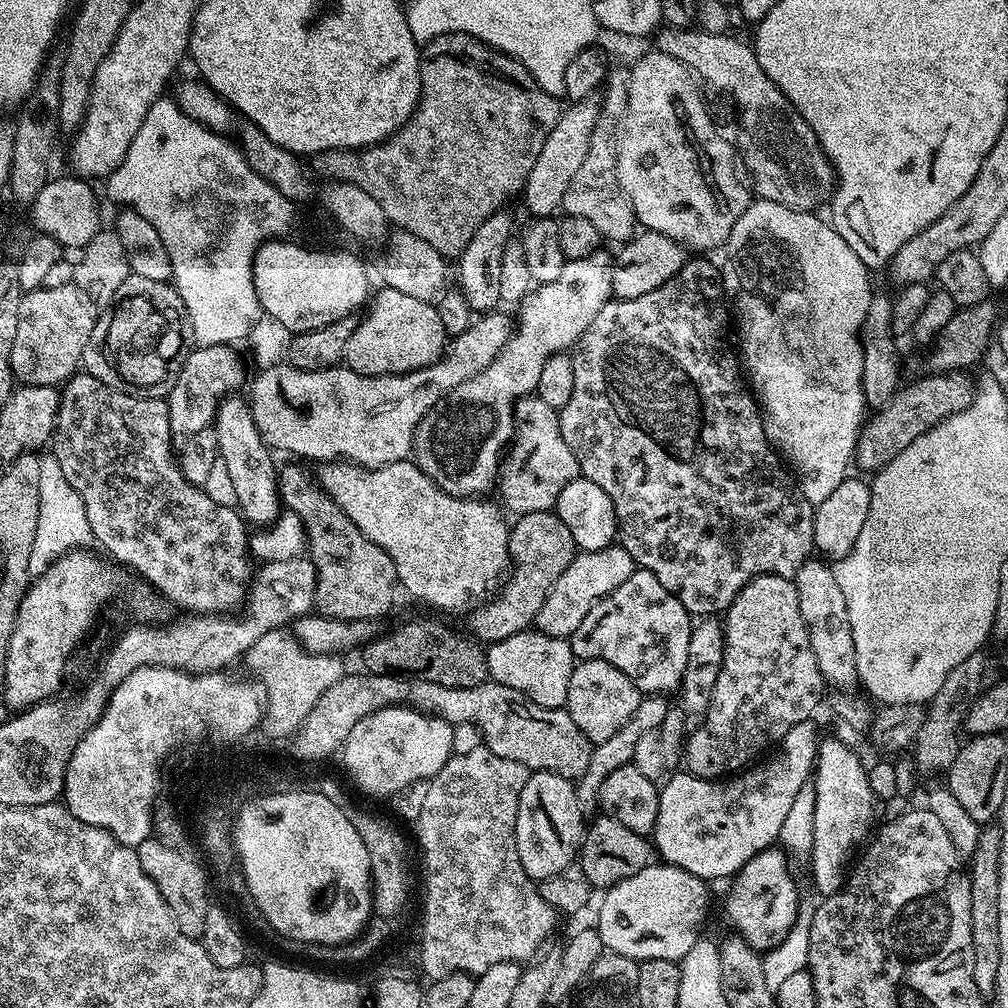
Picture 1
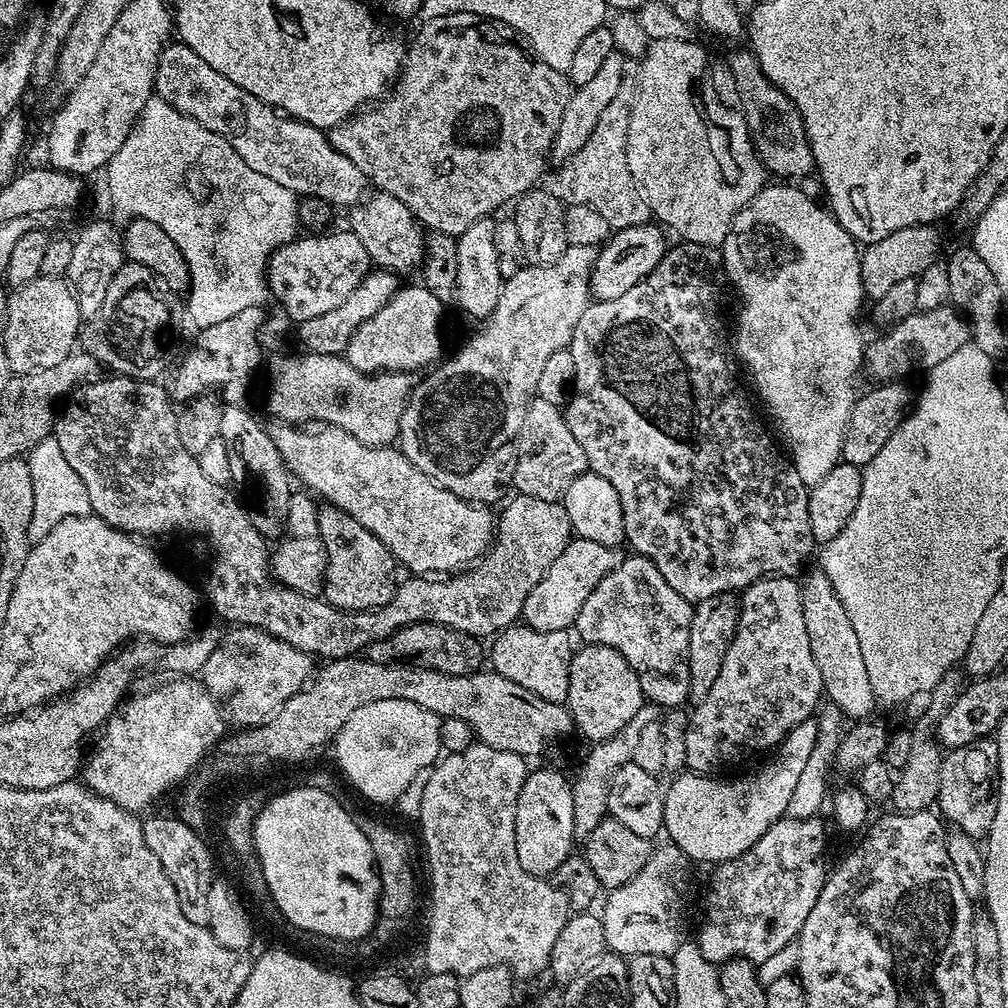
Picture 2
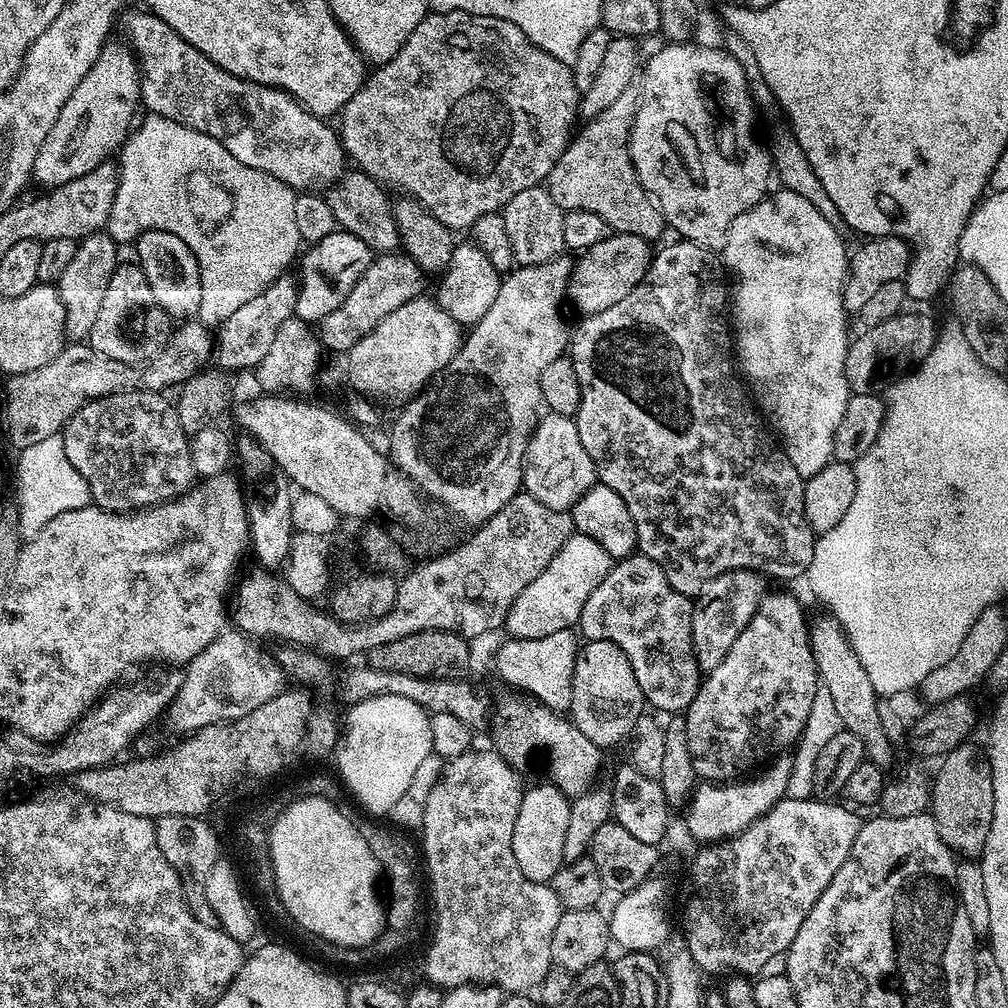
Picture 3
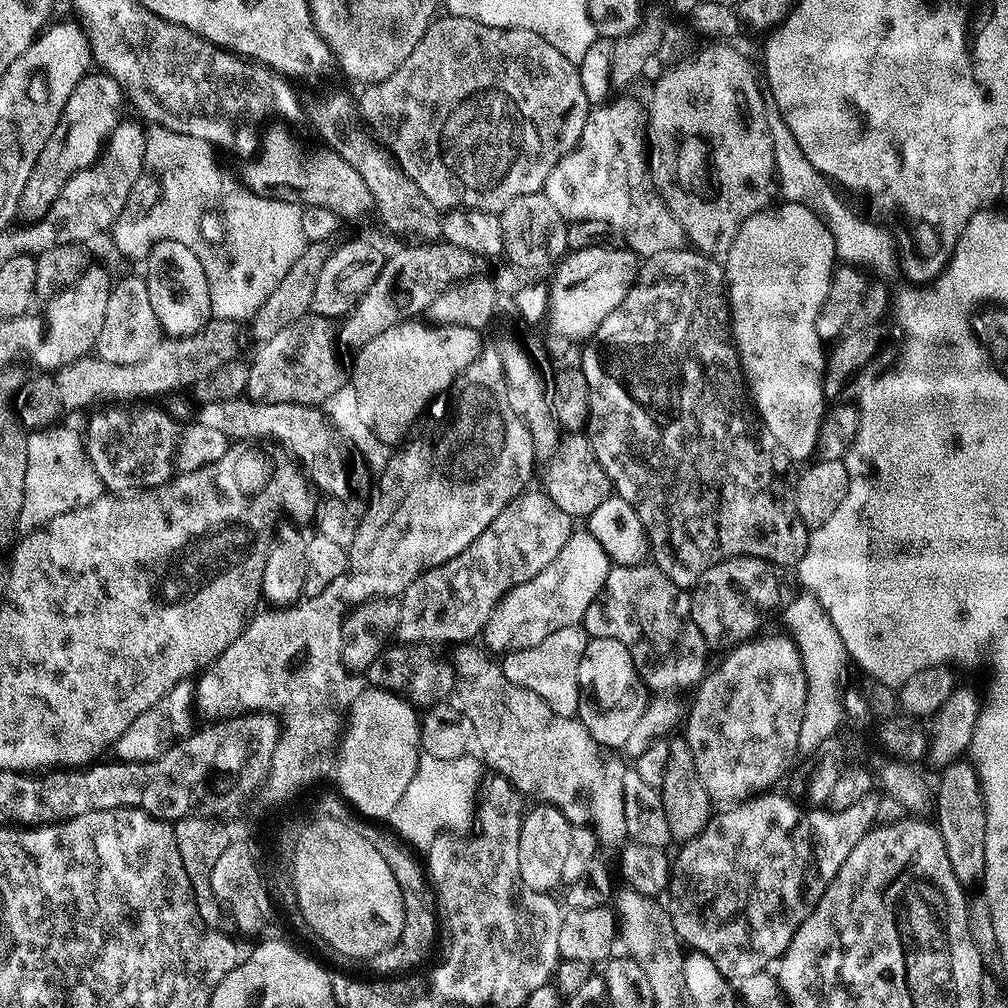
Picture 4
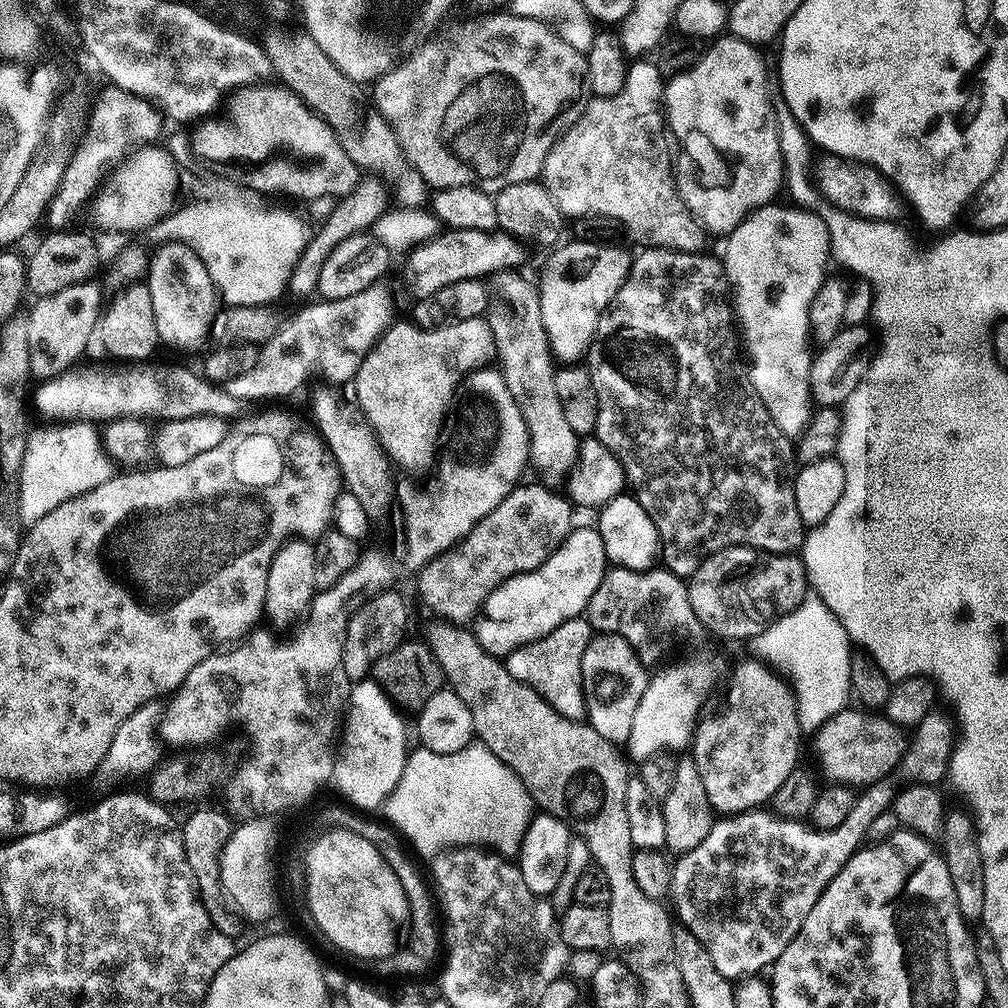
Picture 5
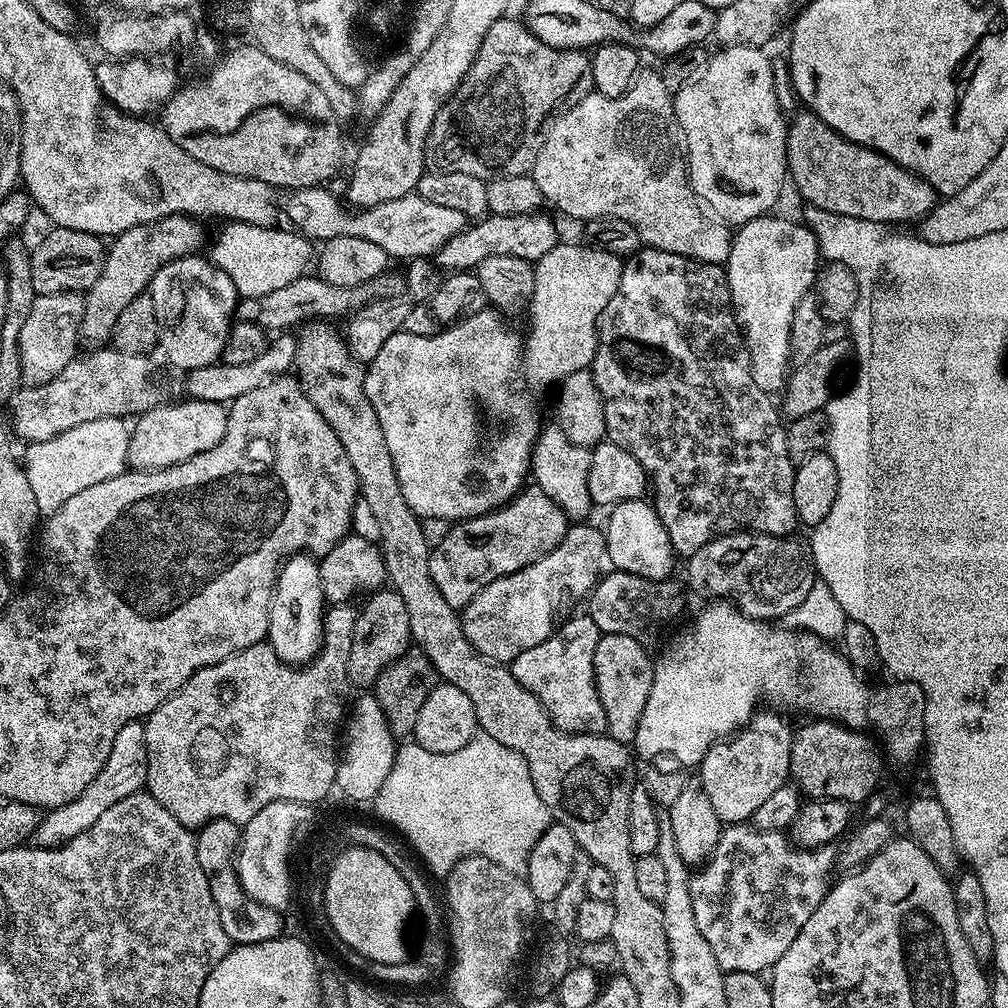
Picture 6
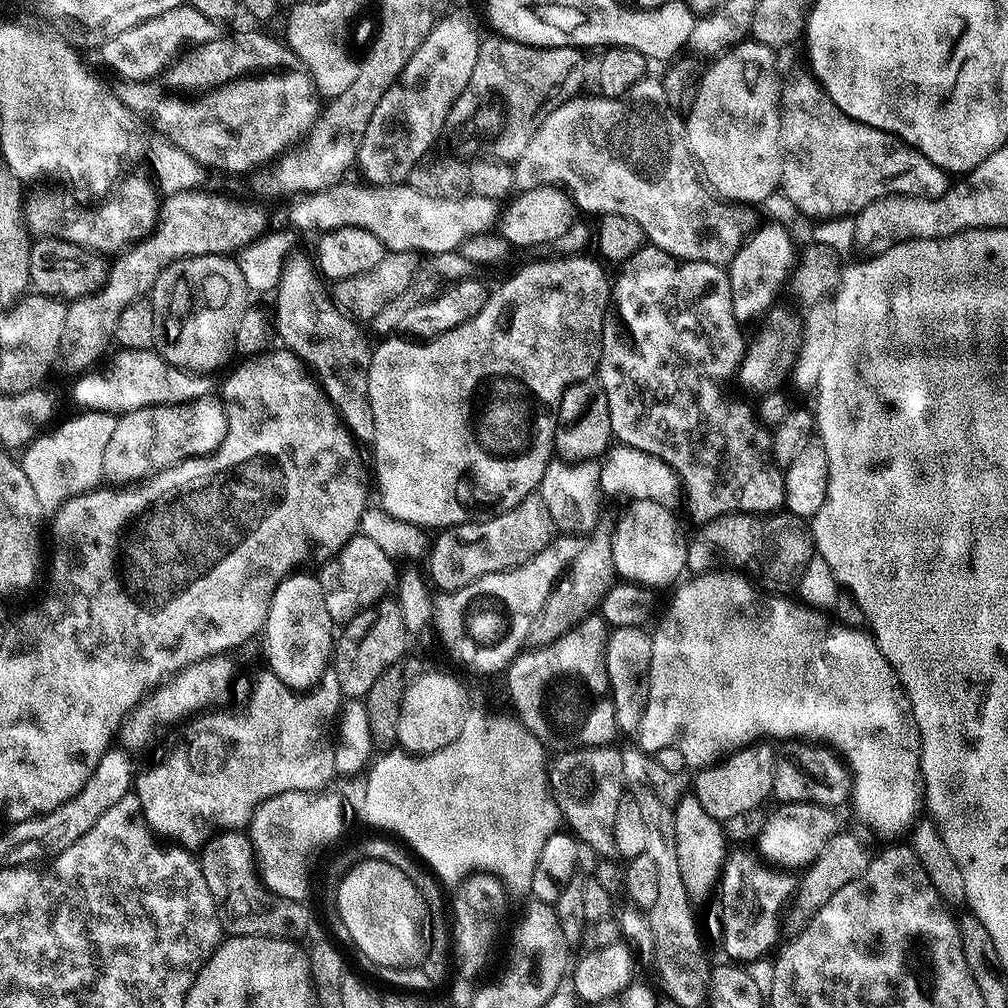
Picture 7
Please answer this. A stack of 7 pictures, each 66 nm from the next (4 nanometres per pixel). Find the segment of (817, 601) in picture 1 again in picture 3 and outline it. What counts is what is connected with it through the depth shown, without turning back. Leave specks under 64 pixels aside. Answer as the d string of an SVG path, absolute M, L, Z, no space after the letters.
M831 614L812 620L809 625L811 650L814 654L817 672L825 691L832 696L843 729L856 734L862 741L865 759L879 768L891 769L896 748L889 742L881 727L878 713L879 696L871 685L870 674L859 661L844 628Z

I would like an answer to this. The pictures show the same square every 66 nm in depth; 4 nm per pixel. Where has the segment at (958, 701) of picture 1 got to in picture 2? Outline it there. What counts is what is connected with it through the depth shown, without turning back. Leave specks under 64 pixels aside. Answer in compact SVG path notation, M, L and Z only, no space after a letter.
M953 670L944 673L935 688L931 689L932 699L930 708L926 710L919 720L915 721L911 729L913 746L910 751L910 758L906 761L904 769L898 772L898 779L892 791L891 807L898 812L922 812L931 809L938 801L938 790L942 782L942 762L945 753L942 745L934 735L937 731L937 724L944 714L954 706L956 699L963 694L966 687L966 676L963 671Z

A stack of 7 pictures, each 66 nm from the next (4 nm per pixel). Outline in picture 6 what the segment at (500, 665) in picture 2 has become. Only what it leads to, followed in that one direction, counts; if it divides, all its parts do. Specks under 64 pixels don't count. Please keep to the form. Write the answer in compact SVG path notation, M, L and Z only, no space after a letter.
M587 614L562 624L552 635L538 642L538 646L522 650L522 654L512 661L510 671L527 692L538 698L555 728L563 732L603 733L605 714L594 682L594 650L602 634Z

